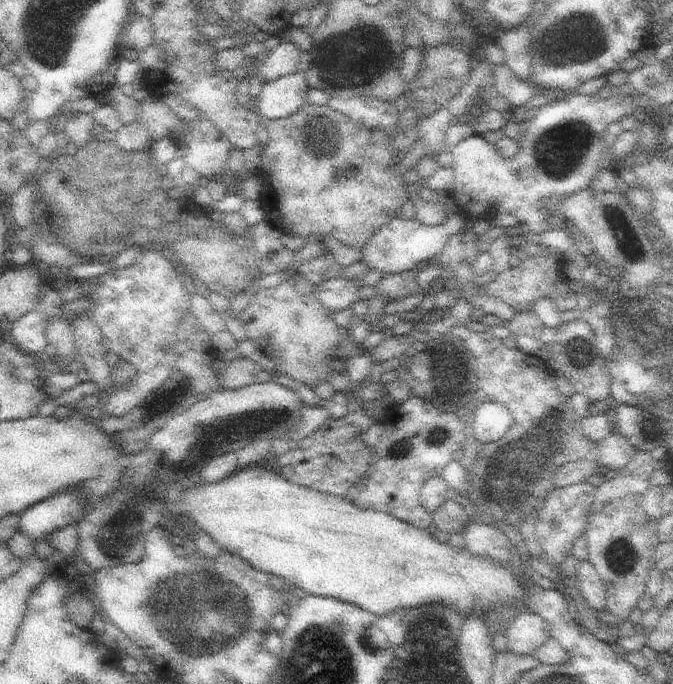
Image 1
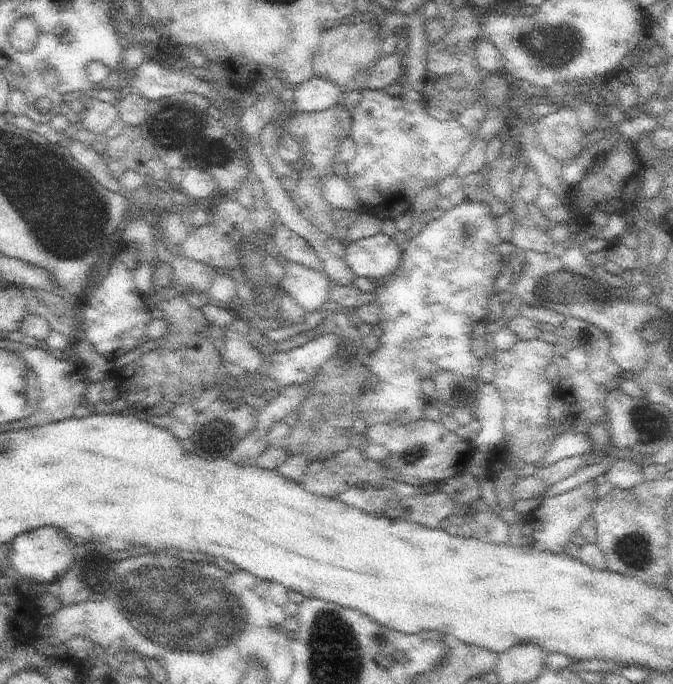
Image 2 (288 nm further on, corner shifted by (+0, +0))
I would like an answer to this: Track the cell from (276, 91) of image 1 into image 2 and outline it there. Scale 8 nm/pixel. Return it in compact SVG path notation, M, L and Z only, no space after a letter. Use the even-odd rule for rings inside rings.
M317 76L307 82L299 82L291 96L291 112L321 112L331 110L337 102L343 102L347 94L343 94L335 84L321 80Z

